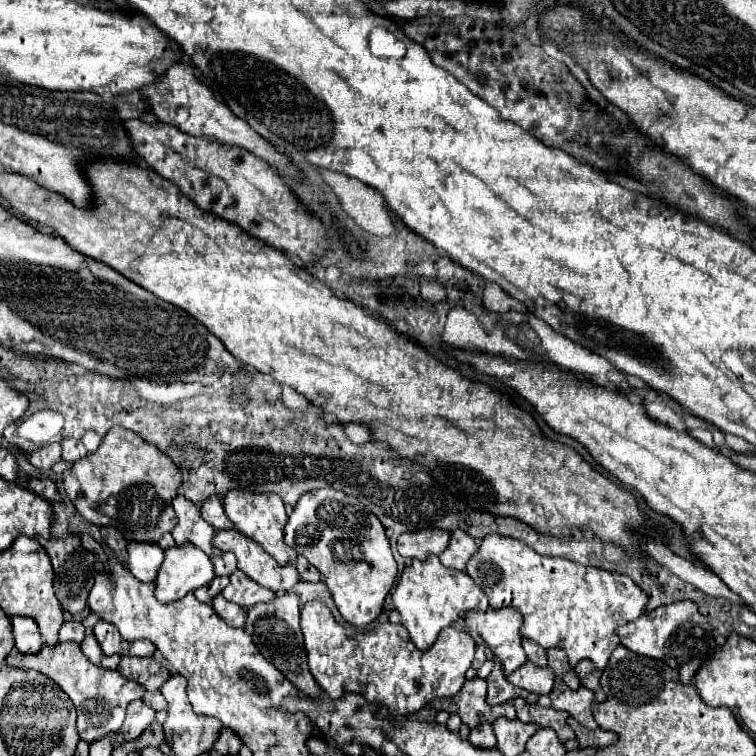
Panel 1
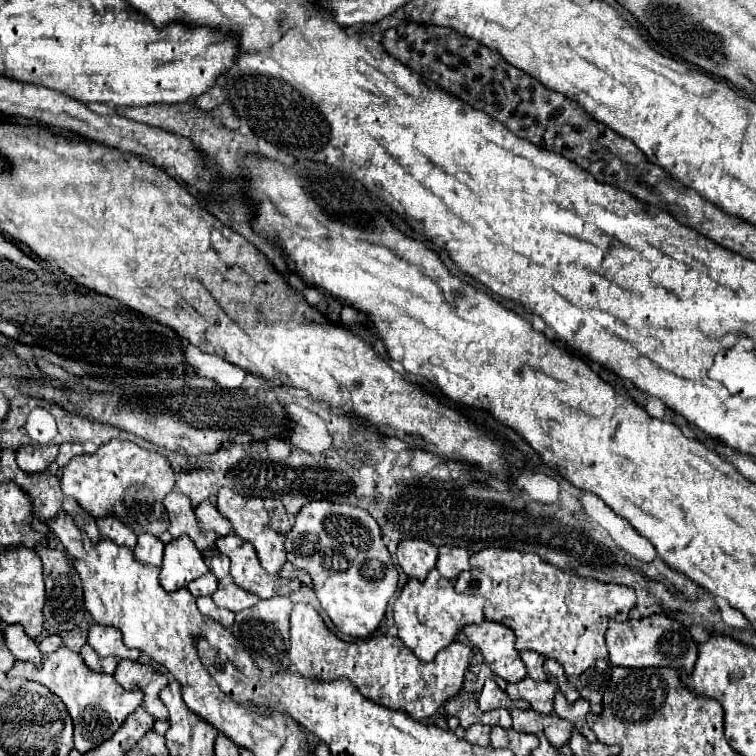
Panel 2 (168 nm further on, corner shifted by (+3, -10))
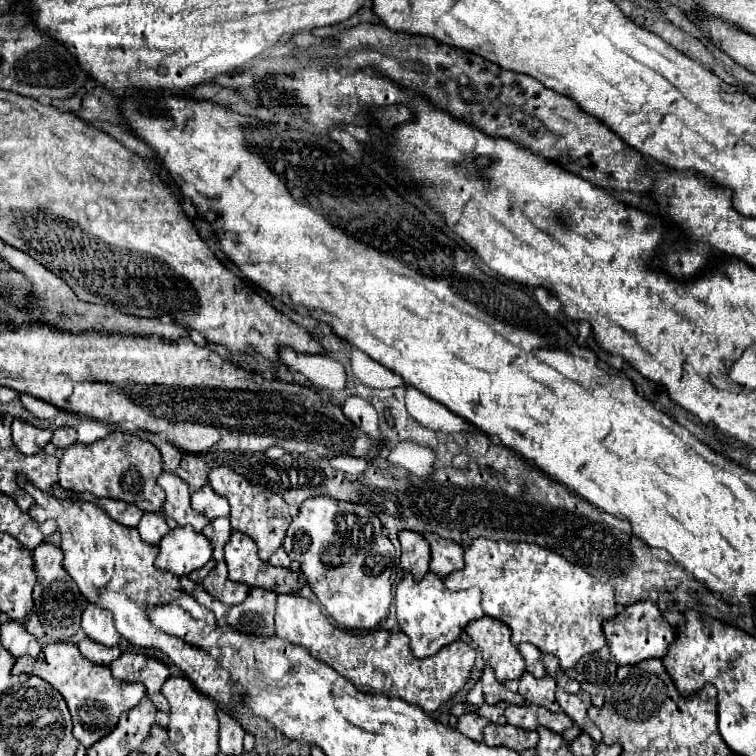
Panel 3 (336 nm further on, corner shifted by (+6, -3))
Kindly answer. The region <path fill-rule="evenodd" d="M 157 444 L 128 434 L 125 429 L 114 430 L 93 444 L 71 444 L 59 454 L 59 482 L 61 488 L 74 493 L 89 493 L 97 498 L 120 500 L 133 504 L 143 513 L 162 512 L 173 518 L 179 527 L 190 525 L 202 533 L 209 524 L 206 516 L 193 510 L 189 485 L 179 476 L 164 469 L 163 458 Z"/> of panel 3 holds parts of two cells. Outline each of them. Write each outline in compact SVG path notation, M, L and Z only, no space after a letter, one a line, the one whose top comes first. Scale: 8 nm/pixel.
M111 429L108 436L93 444L71 444L59 454L58 484L74 493L88 492L97 498L133 504L143 513L161 512L165 500L165 492L158 484L165 471L161 455L157 444L137 438L137 433Z
M166 470L158 478L158 484L165 492L162 514L173 518L179 527L190 525L195 532L202 533L210 520L191 507L189 485L176 474Z

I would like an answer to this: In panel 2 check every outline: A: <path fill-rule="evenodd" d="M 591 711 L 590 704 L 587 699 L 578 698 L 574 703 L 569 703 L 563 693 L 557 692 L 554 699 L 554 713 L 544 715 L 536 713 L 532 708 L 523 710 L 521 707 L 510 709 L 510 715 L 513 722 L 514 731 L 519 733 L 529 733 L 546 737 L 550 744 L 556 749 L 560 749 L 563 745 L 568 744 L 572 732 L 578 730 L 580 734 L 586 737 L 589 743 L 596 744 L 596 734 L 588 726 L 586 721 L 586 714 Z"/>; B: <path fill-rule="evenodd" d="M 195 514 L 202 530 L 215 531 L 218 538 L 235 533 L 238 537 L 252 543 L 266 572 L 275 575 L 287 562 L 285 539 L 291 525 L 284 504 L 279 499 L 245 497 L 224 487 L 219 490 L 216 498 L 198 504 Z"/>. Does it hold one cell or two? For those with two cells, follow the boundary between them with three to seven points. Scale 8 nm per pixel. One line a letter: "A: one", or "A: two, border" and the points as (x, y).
A: two, border (554, 713), (565, 718), (575, 729)
B: two, border (214, 499), (215, 507), (231, 523), (233, 532)

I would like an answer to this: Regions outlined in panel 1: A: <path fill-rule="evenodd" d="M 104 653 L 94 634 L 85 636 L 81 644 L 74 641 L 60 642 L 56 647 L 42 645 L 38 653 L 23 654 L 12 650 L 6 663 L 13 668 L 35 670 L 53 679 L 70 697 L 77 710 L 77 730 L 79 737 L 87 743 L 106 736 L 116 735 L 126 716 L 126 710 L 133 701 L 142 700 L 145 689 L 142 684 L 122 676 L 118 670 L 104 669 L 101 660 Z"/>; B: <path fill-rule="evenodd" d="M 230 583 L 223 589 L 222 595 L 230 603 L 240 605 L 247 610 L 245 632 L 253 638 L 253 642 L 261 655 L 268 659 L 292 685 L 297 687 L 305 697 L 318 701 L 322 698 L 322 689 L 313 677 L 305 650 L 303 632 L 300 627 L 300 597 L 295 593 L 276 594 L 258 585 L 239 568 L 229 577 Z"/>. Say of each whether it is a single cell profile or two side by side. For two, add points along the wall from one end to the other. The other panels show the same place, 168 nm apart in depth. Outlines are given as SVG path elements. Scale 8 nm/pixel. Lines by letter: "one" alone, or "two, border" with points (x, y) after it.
A: two, border (80, 644), (83, 654), (91, 662), (99, 666)
B: two, border (278, 595), (267, 602), (258, 602), (247, 610)

